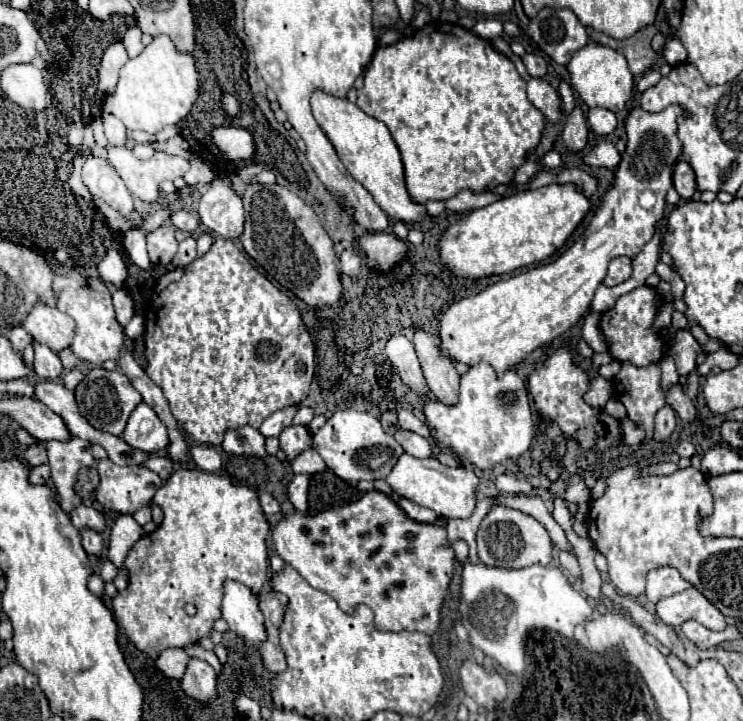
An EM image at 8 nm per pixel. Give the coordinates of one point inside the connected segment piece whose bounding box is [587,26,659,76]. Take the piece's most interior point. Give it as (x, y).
(637, 49)

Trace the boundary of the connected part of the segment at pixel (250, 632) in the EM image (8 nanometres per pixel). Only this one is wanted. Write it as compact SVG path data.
M223 582L221 612L229 628L235 630L247 646L255 646L257 642L265 640L263 614L257 608L257 596L241 582Z

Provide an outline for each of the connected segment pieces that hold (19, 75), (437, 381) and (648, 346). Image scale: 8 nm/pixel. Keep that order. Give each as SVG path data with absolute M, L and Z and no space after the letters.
M15 64L3 68L1 88L15 104L25 110L45 110L53 104L53 98L45 86L45 70L35 64Z
M415 332L413 344L433 396L441 402L447 402L447 406L455 406L459 398L459 374L455 370L455 364L449 358L441 356L439 344L429 332Z
M639 286L629 294L623 294L617 304L601 314L601 322L599 328L605 336L605 342L609 346L609 354L617 360L617 362L631 362L633 366L649 366L651 362L661 362L661 358L665 356L669 342L663 336L663 332L655 330L655 314L659 312L659 308L663 306L663 298L659 294L657 288L651 286Z

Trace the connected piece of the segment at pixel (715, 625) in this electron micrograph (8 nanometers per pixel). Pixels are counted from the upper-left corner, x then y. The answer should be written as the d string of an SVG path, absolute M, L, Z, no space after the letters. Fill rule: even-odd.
M689 588L685 592L659 600L657 616L665 624L675 626L675 628L691 618L711 630L723 630L727 626L725 616L697 588Z

